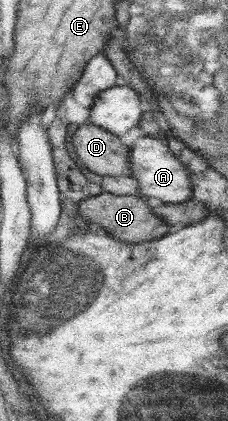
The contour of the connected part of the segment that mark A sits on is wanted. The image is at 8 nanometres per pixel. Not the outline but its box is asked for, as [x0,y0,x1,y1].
[127,111,191,204]

